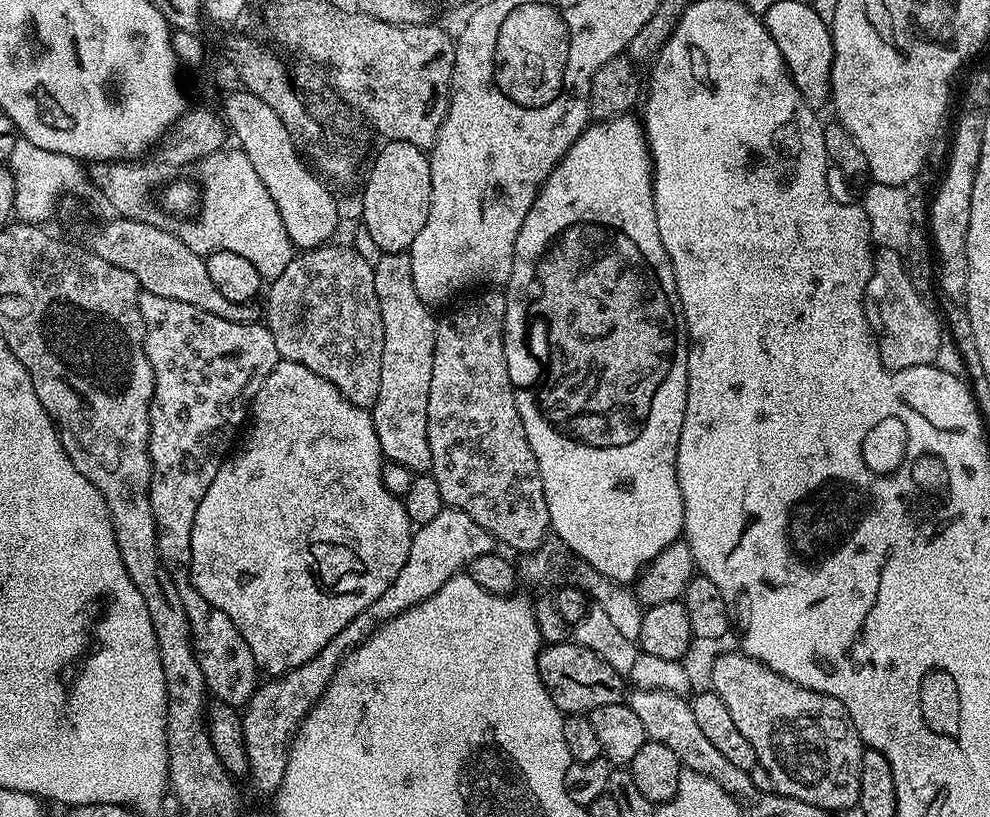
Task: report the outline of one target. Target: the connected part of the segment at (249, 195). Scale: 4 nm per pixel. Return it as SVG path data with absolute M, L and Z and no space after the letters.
M239 150L228 151L215 152L199 161L196 221L178 228L179 238L202 257L218 250L231 250L252 262L254 270L258 270L265 281L274 281L286 270L294 255L290 234L286 234L278 206L274 206L274 198L270 198L266 186L262 186L262 178L258 178L250 158Z

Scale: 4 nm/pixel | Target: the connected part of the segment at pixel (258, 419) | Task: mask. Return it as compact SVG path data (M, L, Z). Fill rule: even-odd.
M280 359L250 401L250 423L247 428L244 449L241 452L233 451L224 459L202 502L198 502L198 514L194 514L190 538L190 573L192 584L196 587L193 588L195 595L206 598L210 606L222 610L222 614L226 614L230 622L238 626L238 634L246 638L246 646L250 646L250 654L254 654L257 669L264 671L265 668L267 675L274 677L310 662L320 653L322 646L330 642L330 638L334 638L347 624L354 622L358 614L365 612L373 602L382 598L382 594L386 594L390 582L398 578L398 570L402 570L402 565L406 563L406 554L410 554L414 525L406 514L403 499L383 485L386 461L380 451L371 411L350 403L331 382L314 374L314 370L306 370L306 366L298 362Z

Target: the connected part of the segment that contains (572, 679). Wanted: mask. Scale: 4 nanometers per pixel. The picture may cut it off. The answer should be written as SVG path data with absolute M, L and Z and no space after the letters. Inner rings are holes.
M569 640L560 644L545 645L539 654L538 670L539 676L542 678L543 684L547 686L548 692L553 693L553 702L565 714L587 714L600 706L616 705L625 701L625 677L616 673L612 666L608 665L605 660L592 652L592 650L575 641Z

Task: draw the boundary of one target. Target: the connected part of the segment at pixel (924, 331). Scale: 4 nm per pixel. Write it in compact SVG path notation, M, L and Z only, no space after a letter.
M876 248L872 258L872 277L870 282L866 282L864 313L870 322L872 333L876 335L876 345L878 354L882 358L882 366L889 368L891 372L936 362L942 337L942 320L938 312L936 317L935 310L924 299L925 297L914 286L914 282L910 282L905 257L889 248Z

